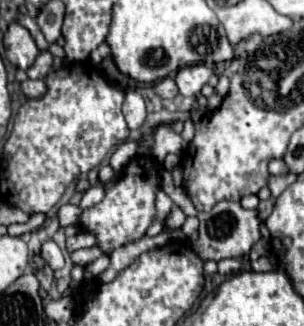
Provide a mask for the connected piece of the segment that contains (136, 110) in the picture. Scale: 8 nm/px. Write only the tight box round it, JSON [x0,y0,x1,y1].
[122,92,146,130]

